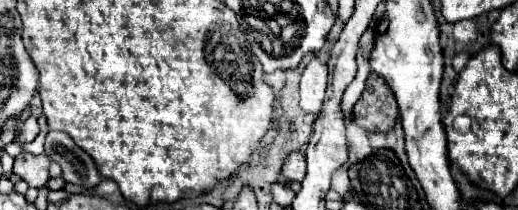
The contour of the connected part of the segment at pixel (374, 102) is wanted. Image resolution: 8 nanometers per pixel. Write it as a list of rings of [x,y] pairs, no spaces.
[[[371,73],[365,91],[353,107],[353,123],[367,131],[391,131],[397,123],[399,109],[387,81]]]

